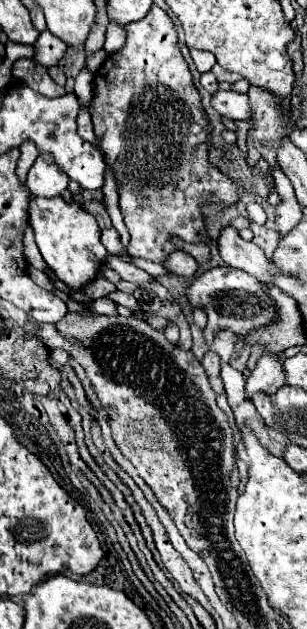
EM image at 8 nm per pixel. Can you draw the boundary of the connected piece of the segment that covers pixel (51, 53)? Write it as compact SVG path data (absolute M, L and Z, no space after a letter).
M44 30L40 34L40 38L36 40L36 62L44 64L44 66L56 66L58 60L66 54L66 44L58 42L56 36L52 36L48 30Z

